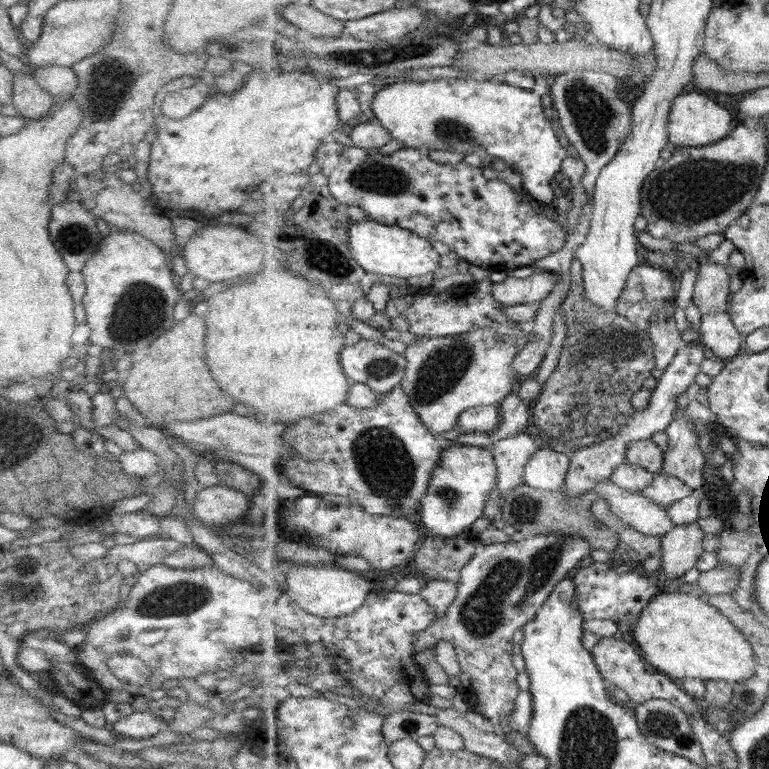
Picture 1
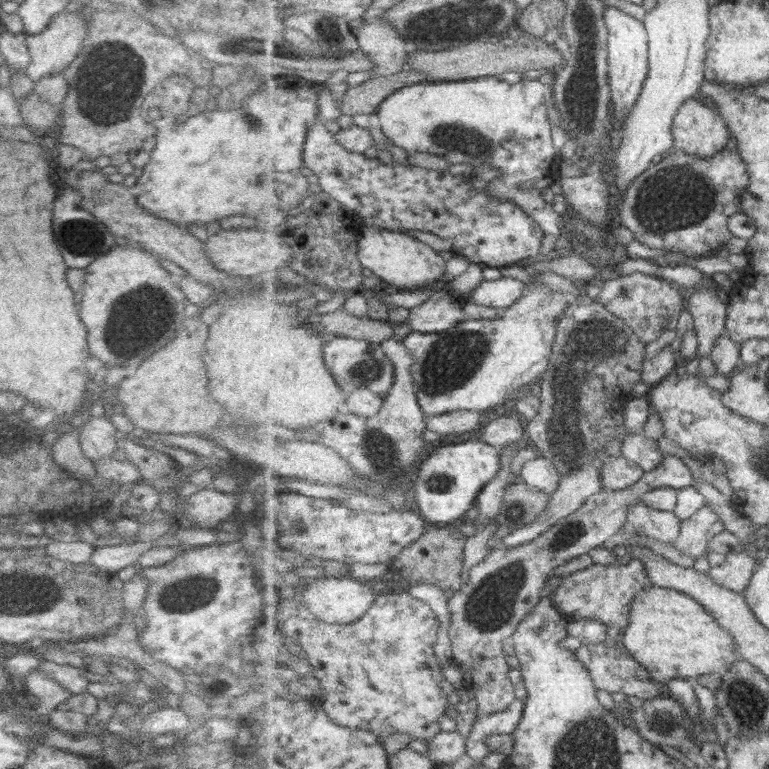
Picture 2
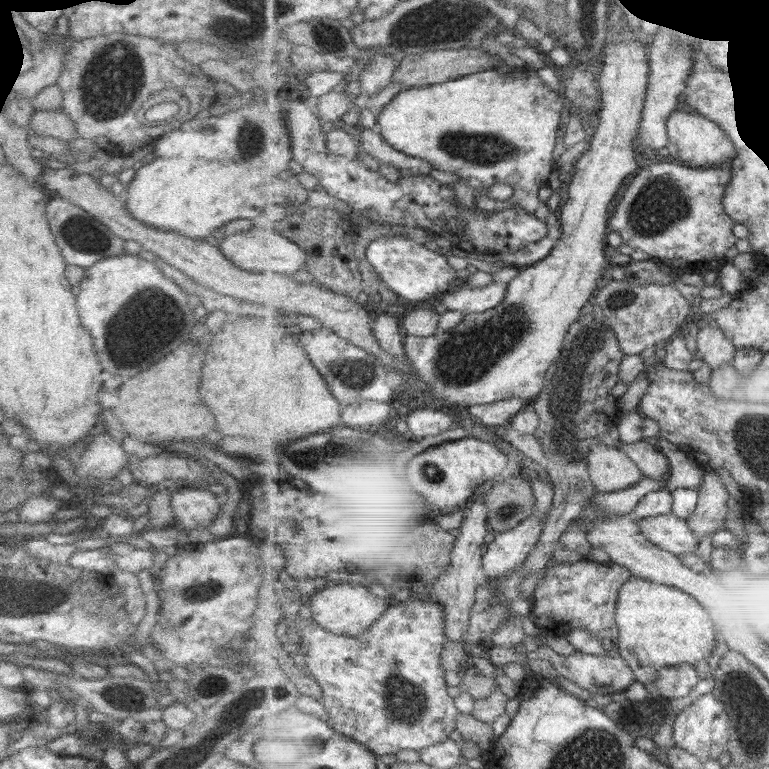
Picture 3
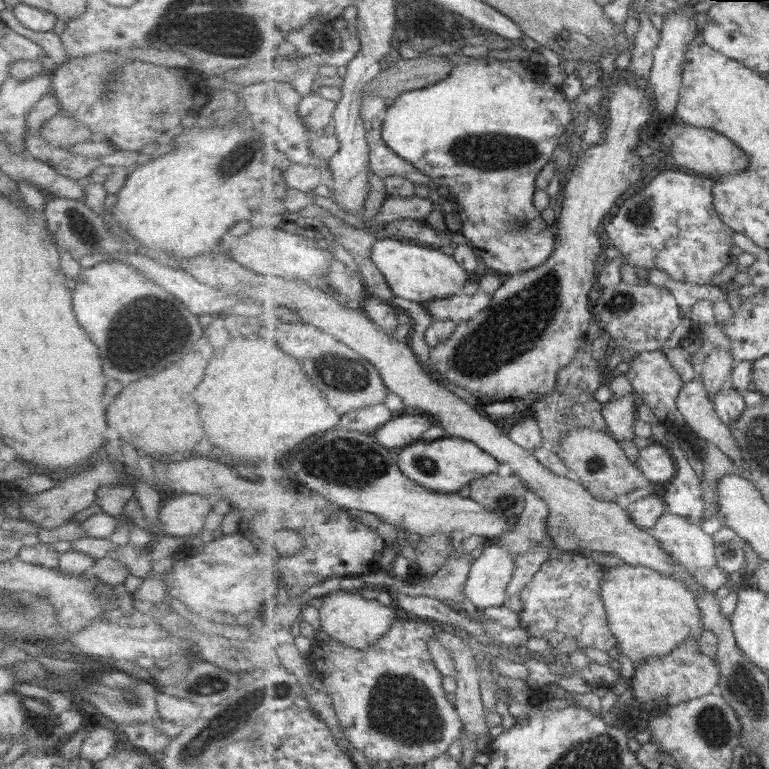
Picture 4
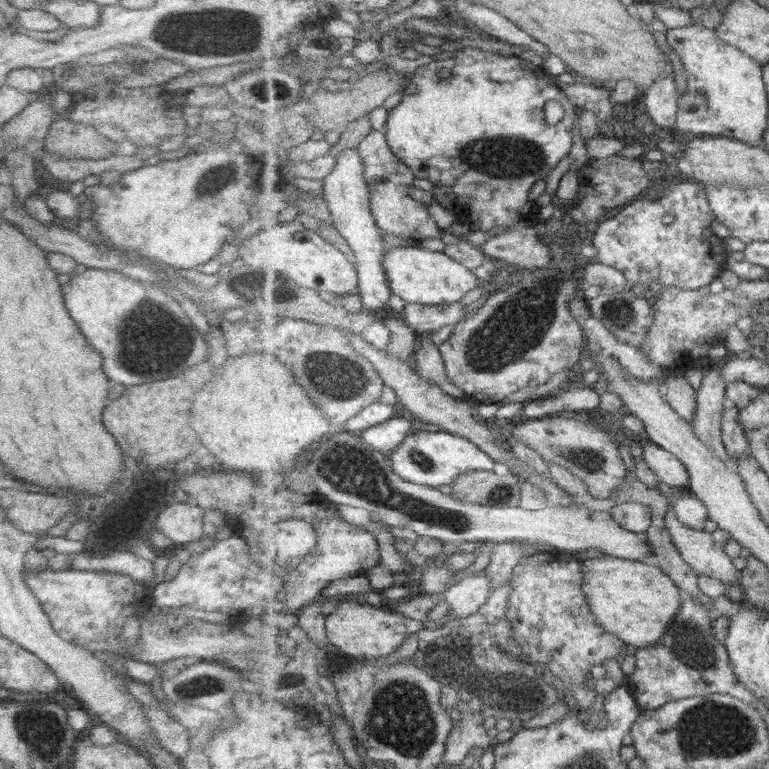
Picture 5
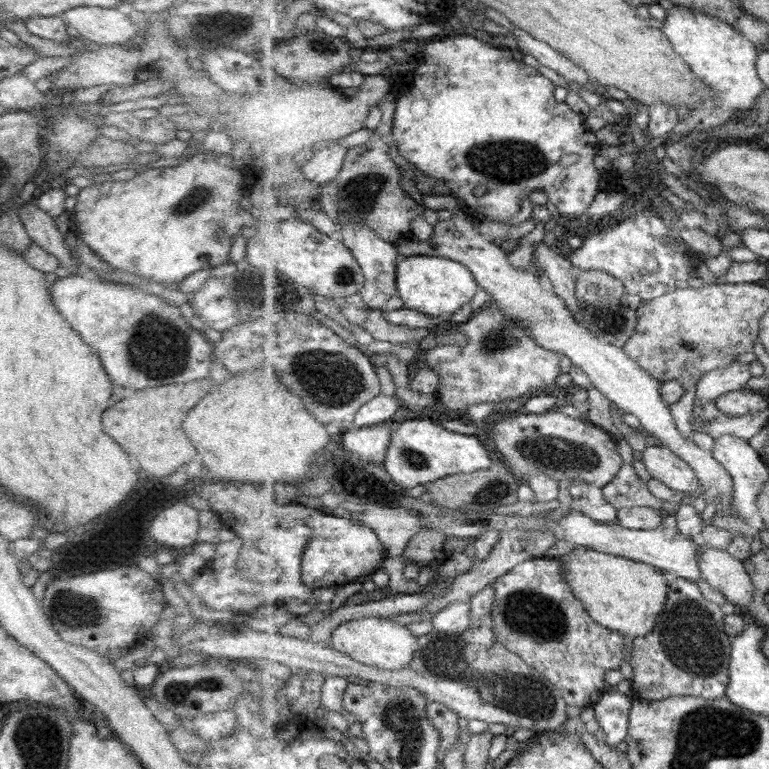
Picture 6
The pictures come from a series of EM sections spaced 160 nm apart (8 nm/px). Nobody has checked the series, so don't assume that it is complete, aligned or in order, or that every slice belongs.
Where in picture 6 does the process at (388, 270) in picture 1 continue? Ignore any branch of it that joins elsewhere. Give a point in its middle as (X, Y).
(430, 284)

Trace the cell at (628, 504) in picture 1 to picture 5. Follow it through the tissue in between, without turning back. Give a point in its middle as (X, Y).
(699, 549)

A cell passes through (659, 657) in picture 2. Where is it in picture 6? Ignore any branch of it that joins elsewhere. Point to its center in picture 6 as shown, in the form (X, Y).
(624, 594)

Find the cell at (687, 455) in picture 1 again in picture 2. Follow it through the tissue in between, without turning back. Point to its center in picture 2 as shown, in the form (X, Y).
(503, 590)

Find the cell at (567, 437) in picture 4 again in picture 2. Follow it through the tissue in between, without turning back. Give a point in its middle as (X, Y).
(620, 473)

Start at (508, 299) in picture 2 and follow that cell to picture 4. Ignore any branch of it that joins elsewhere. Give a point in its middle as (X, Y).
(461, 308)

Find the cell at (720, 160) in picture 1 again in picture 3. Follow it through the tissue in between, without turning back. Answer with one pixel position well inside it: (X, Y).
(676, 214)

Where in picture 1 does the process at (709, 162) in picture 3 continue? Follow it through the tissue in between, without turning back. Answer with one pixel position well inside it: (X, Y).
(696, 121)

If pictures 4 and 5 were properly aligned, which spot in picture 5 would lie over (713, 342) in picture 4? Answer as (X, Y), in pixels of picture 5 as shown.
(713, 342)

